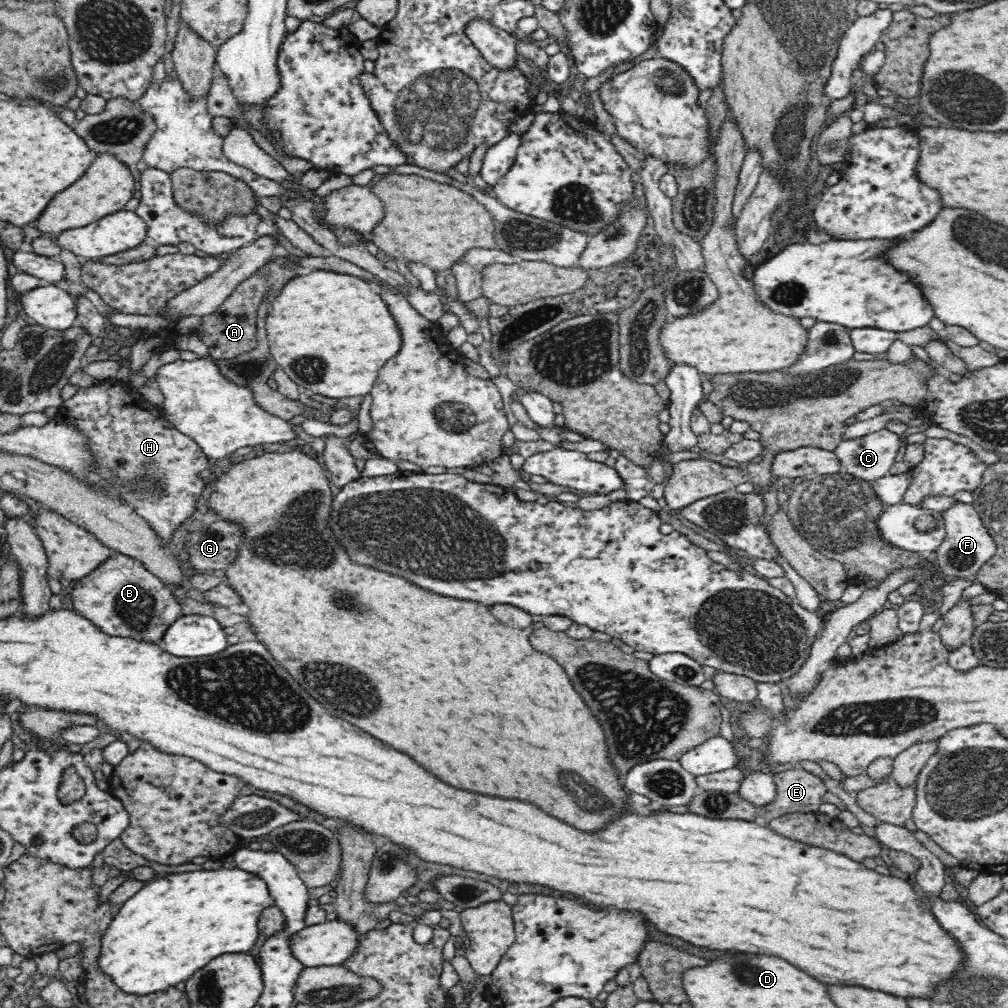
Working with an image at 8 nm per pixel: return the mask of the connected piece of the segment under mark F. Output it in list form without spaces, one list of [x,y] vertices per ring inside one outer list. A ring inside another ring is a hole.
[[[958,502],[944,510],[942,516],[945,522],[944,540],[932,555],[934,562],[938,564],[938,570],[945,576],[954,578],[975,578],[982,566],[996,554],[997,544],[993,536],[985,527],[973,504]]]

